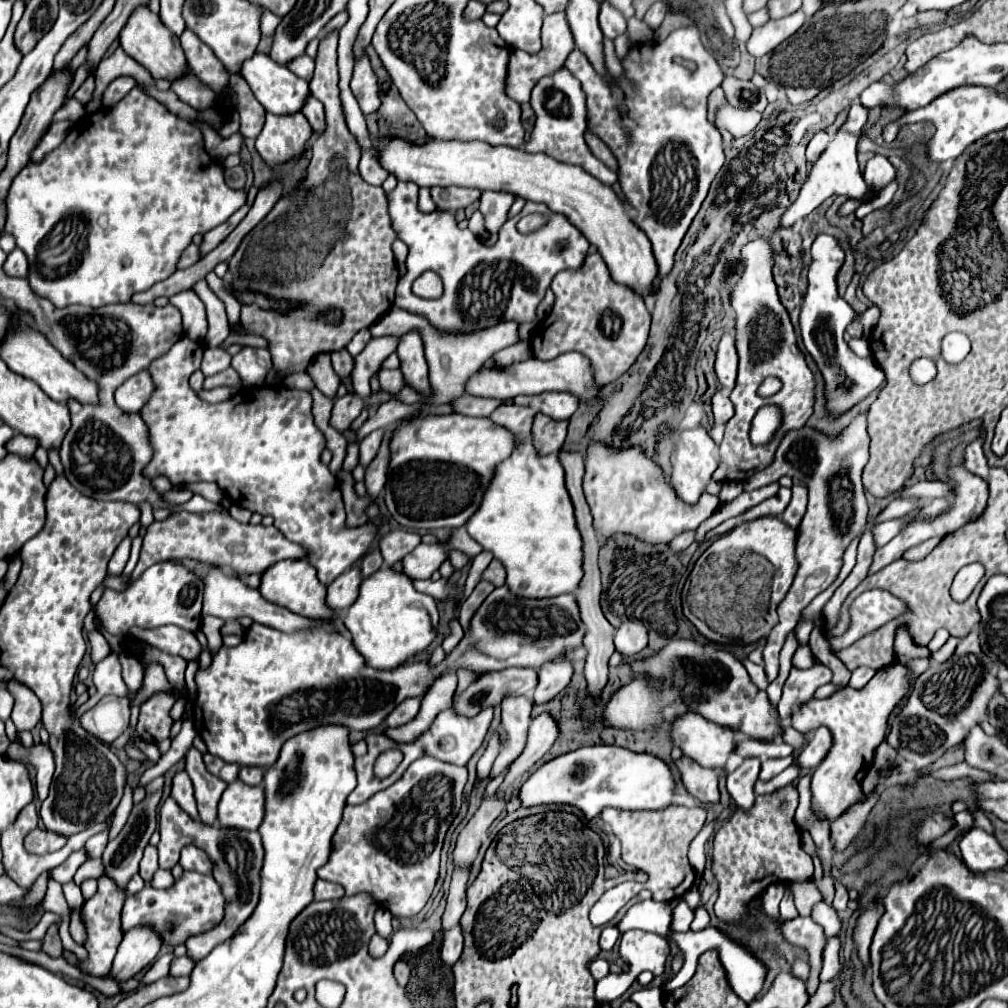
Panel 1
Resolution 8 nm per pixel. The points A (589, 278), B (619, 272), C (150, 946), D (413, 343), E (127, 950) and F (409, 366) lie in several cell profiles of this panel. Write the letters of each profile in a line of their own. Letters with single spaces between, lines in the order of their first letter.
A
B
C E
D F

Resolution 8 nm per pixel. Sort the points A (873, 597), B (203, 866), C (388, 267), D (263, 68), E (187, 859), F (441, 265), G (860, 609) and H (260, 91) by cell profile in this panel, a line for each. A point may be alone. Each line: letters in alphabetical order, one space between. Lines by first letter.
A G
B E
C
D H
F

